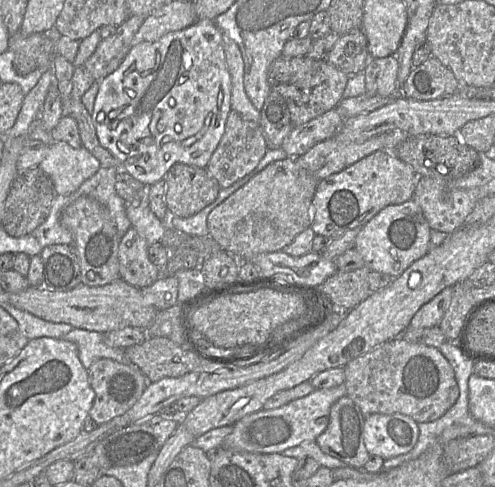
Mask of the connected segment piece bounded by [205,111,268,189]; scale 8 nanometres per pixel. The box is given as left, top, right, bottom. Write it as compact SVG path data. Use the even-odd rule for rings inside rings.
M230 111L226 120L224 134L205 170L218 183L220 188L229 188L251 173L267 150L259 123L247 121L235 111Z

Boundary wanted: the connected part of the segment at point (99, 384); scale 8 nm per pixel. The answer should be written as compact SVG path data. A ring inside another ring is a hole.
M109 358L95 361L88 370L88 379L95 392L89 412L91 422L101 425L127 412L139 400L149 385L146 376L135 366L119 363Z

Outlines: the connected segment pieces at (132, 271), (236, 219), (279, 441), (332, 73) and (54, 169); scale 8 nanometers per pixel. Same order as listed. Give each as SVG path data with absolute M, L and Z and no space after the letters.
M132 227L120 240L120 277L137 288L149 287L160 277L160 271L148 257L148 247L147 241Z
M286 158L275 161L209 213L207 217L209 236L223 251L235 257L239 262L247 262L246 260L257 254L283 251L298 234L310 228L312 200L319 181L306 169L298 165L295 159Z
M345 383L329 389L314 390L305 397L272 409L261 409L248 414L232 425L232 432L224 439L220 449L244 450L250 453L282 453L304 441L315 441L328 426L332 405L347 395Z
M278 57L268 71L271 92L280 94L286 102L293 128L299 127L319 117L331 109L336 109L348 81L348 74L341 72L327 60L302 57Z
M52 141L39 168L53 183L55 193L74 193L101 167L99 160L83 146L73 148L66 142Z

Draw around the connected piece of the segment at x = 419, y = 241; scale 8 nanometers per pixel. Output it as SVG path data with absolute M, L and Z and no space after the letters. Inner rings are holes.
M410 200L382 209L359 230L354 249L361 255L367 269L396 278L427 254L431 248L431 230L420 206Z

